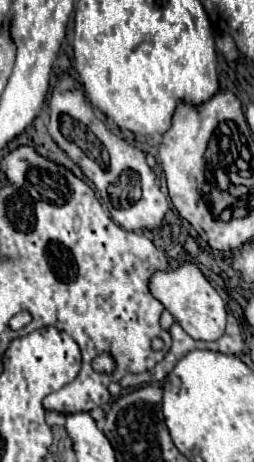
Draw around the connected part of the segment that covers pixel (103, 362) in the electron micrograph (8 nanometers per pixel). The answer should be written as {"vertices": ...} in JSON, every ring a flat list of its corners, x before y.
{"vertices":[[99,354,99,356,93,360,93,370,97,370,97,372,111,374,111,372,113,372,113,366,117,366,117,364,113,362,113,358,109,358,109,354]]}

